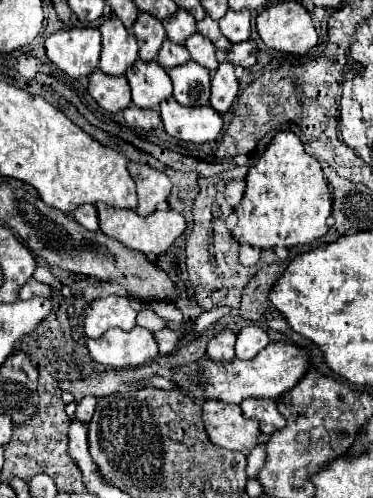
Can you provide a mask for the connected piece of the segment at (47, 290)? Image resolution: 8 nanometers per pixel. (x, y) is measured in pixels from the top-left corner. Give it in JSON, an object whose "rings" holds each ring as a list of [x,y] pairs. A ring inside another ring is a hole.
{"rings":[[[30,278],[28,282],[26,282],[26,286],[22,286],[20,288],[20,298],[22,300],[30,300],[30,298],[34,298],[34,296],[42,296],[42,298],[48,298],[52,294],[52,286],[48,286],[48,284],[42,284],[42,282],[36,282],[34,278]]]}

